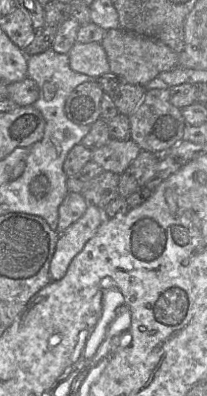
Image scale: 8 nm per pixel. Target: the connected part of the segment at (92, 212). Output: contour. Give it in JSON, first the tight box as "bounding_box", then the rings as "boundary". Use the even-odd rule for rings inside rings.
{"bounding_box":[50,205,106,281],"boundary":[[[88,205],[84,215],[63,233],[59,234],[50,263],[50,278],[52,281],[58,281],[65,276],[72,260],[95,235],[104,219],[106,218],[104,217],[103,209]]]}

